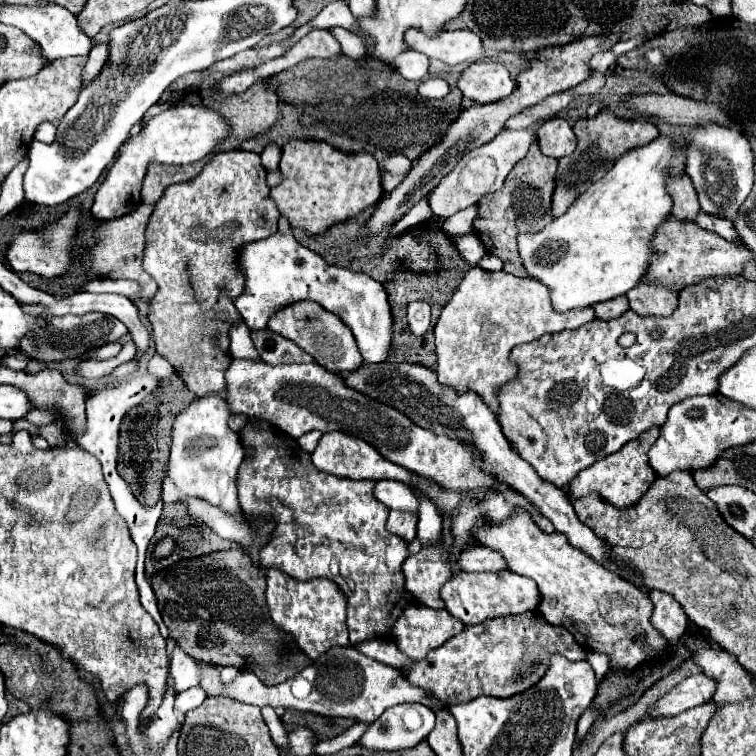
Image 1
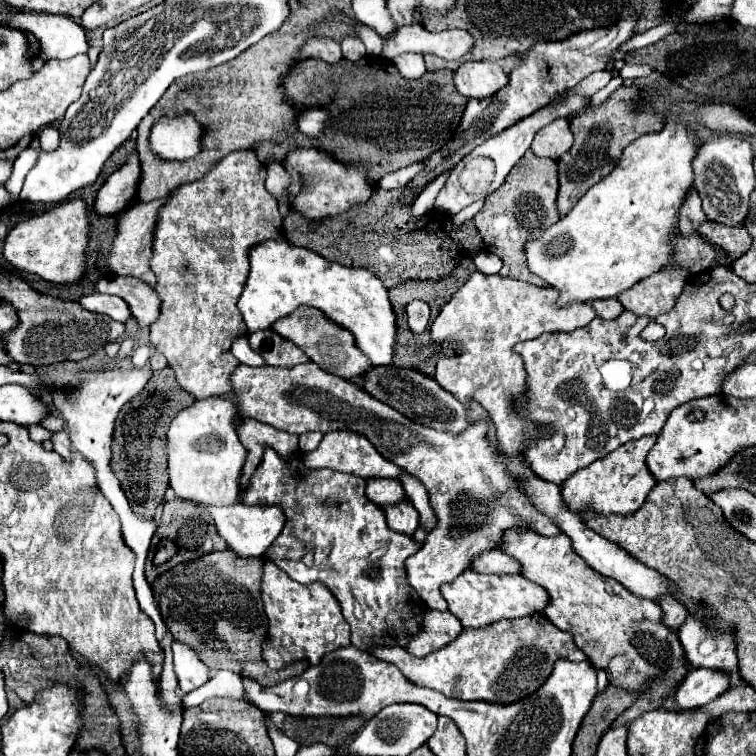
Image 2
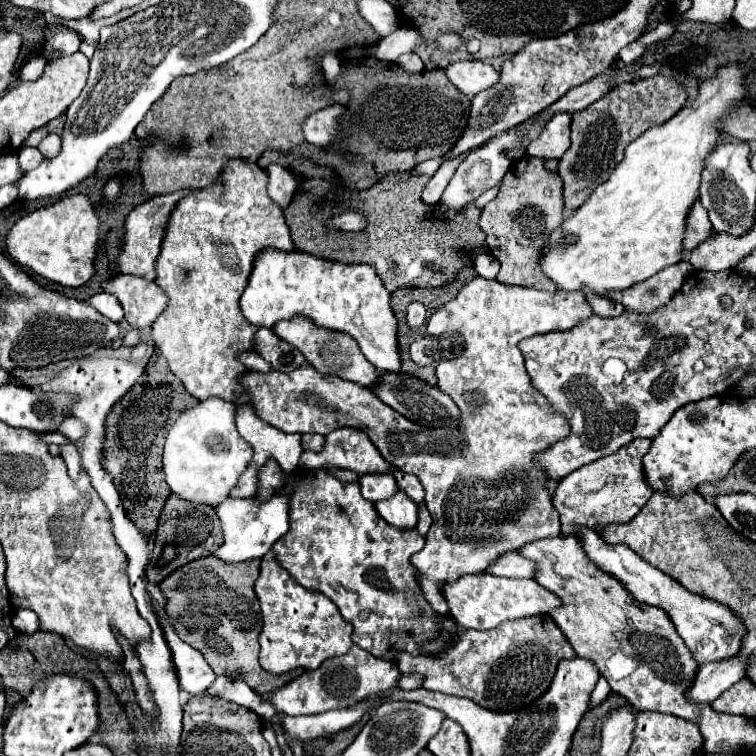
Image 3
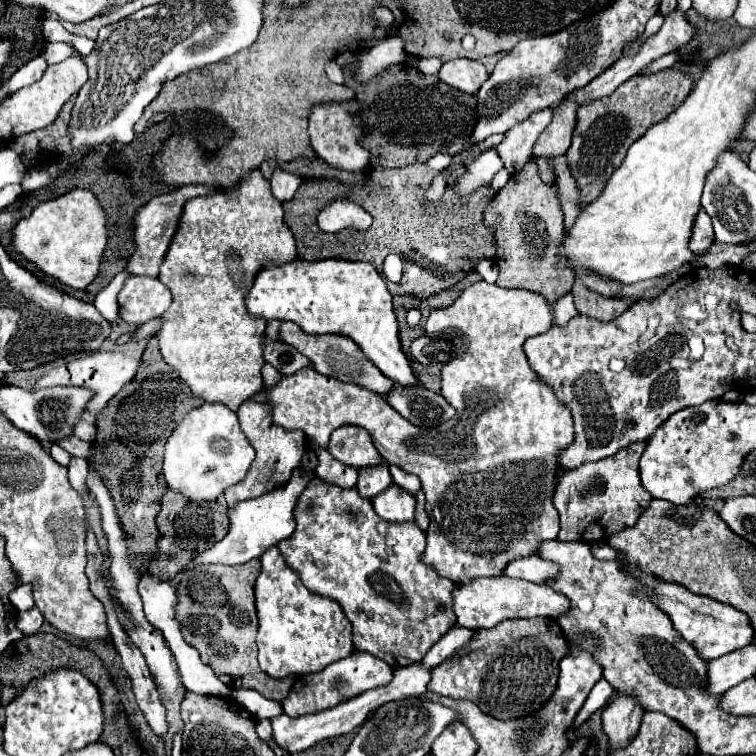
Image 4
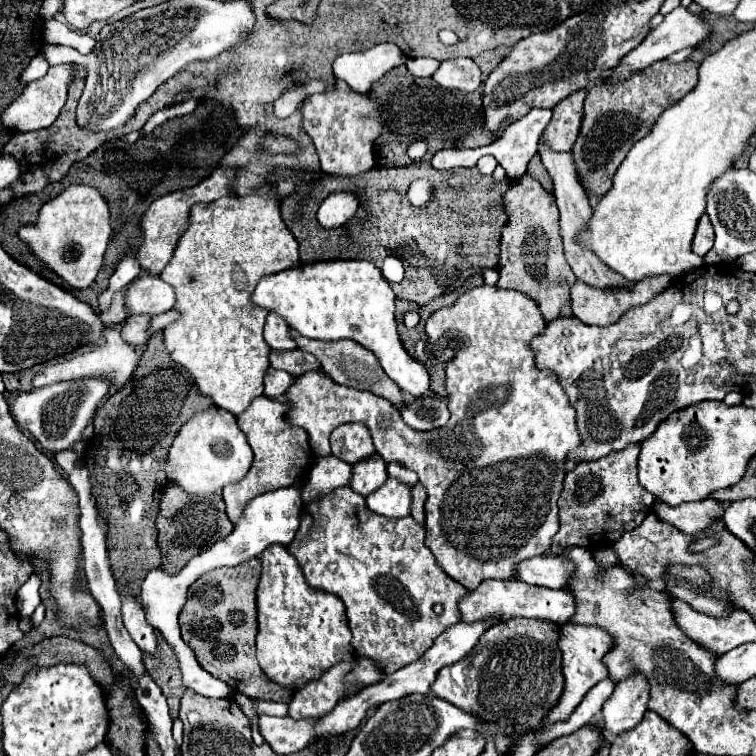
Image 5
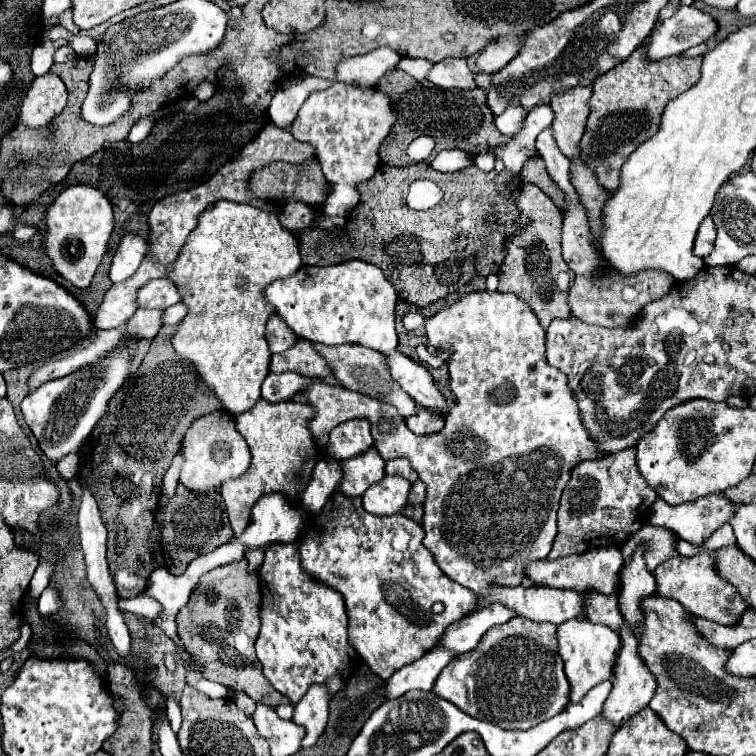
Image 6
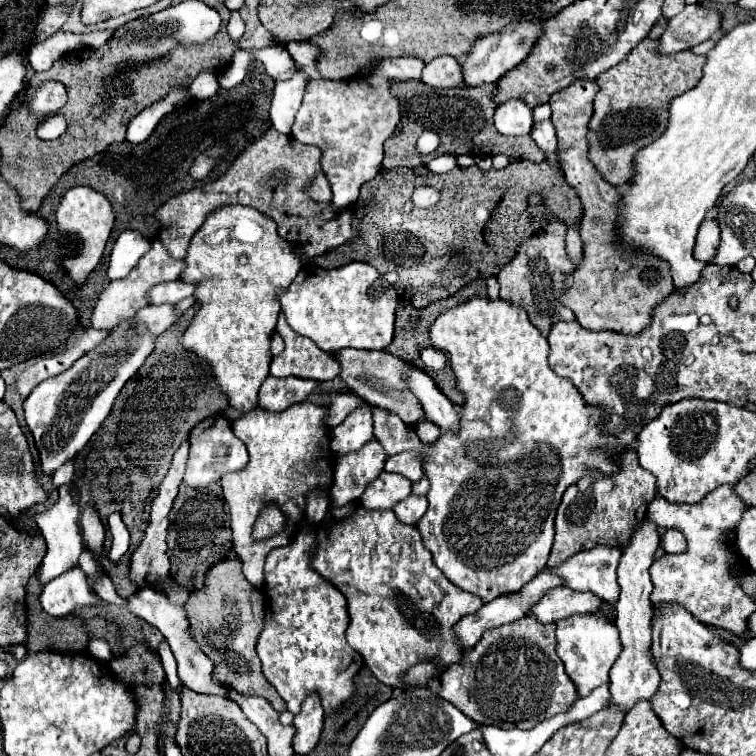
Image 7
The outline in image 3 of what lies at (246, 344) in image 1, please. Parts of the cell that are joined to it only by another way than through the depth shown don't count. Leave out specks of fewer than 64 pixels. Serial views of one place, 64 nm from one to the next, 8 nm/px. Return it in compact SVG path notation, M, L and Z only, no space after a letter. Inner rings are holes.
M238 352L238 360L248 368L248 370L258 370L258 372L268 372L270 366L266 364L264 358L256 352Z

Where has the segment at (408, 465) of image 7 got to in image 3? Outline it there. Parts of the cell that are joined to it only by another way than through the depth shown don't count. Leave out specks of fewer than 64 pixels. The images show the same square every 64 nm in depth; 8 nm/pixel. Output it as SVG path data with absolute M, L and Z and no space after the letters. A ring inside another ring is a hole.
M394 470L394 478L398 482L398 486L406 492L408 498L412 498L418 506L424 504L424 486L420 484L420 480L412 474L404 474L402 470Z

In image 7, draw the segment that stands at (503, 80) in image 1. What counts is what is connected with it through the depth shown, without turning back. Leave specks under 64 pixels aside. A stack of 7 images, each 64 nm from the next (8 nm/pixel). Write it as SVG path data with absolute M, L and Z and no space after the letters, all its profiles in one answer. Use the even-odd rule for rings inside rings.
M440 56L426 64L422 72L422 82L438 88L452 88L452 86L464 86L464 74L462 66L452 56Z

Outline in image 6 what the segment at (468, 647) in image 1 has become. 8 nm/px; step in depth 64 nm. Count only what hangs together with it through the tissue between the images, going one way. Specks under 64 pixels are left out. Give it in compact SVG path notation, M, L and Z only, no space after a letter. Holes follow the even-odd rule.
M512 618L488 630L474 652L448 664L434 684L434 694L452 702L462 712L498 724L502 728L528 730L542 720L548 720L564 710L568 704L568 680L562 670L562 658L556 648L556 626L550 622L532 622L526 618Z

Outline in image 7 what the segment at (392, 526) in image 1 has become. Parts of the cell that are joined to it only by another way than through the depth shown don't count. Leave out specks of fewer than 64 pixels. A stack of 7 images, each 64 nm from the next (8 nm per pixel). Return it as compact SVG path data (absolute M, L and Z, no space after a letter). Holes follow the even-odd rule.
M382 472L382 476L368 484L364 494L360 496L360 504L368 510L392 510L396 502L410 496L410 486L412 482L408 482L400 474Z

